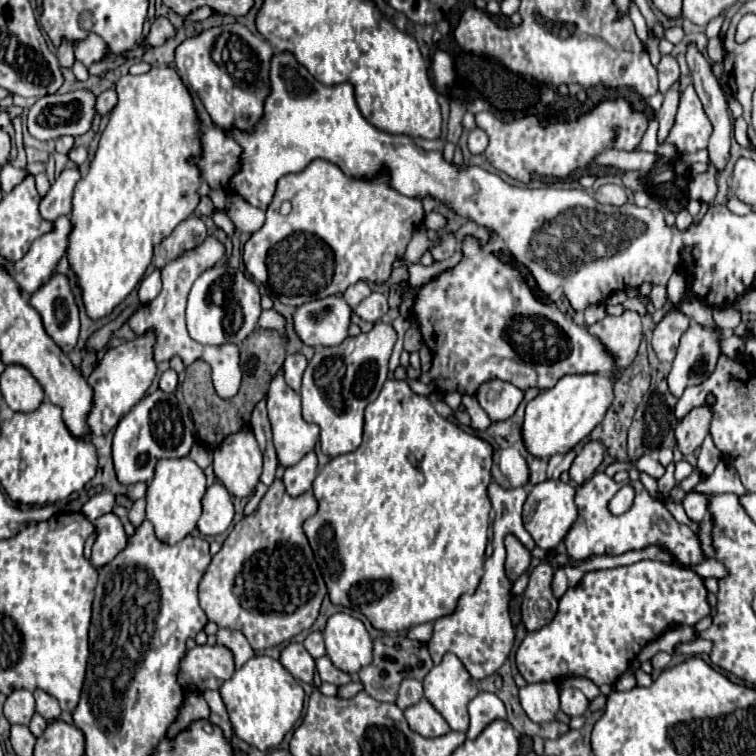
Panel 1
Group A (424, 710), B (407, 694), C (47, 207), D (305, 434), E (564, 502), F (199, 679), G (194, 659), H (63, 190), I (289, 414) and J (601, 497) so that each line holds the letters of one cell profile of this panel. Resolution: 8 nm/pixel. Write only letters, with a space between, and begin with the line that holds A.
A
B
C H
D I
E
F G
J

